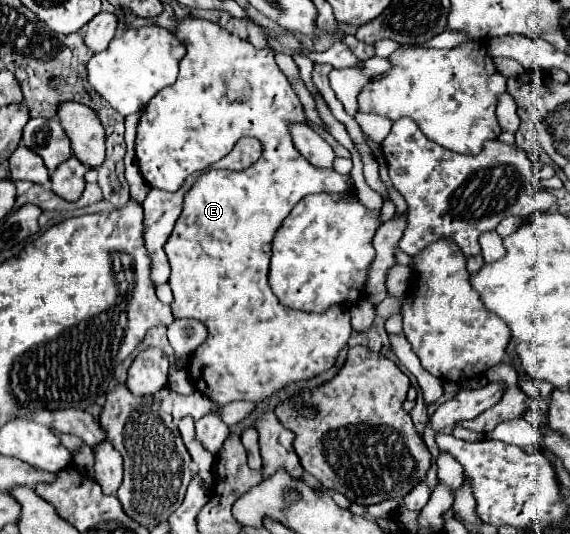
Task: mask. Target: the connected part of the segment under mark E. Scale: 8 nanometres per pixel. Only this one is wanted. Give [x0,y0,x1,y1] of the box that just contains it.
[135,19,354,407]

